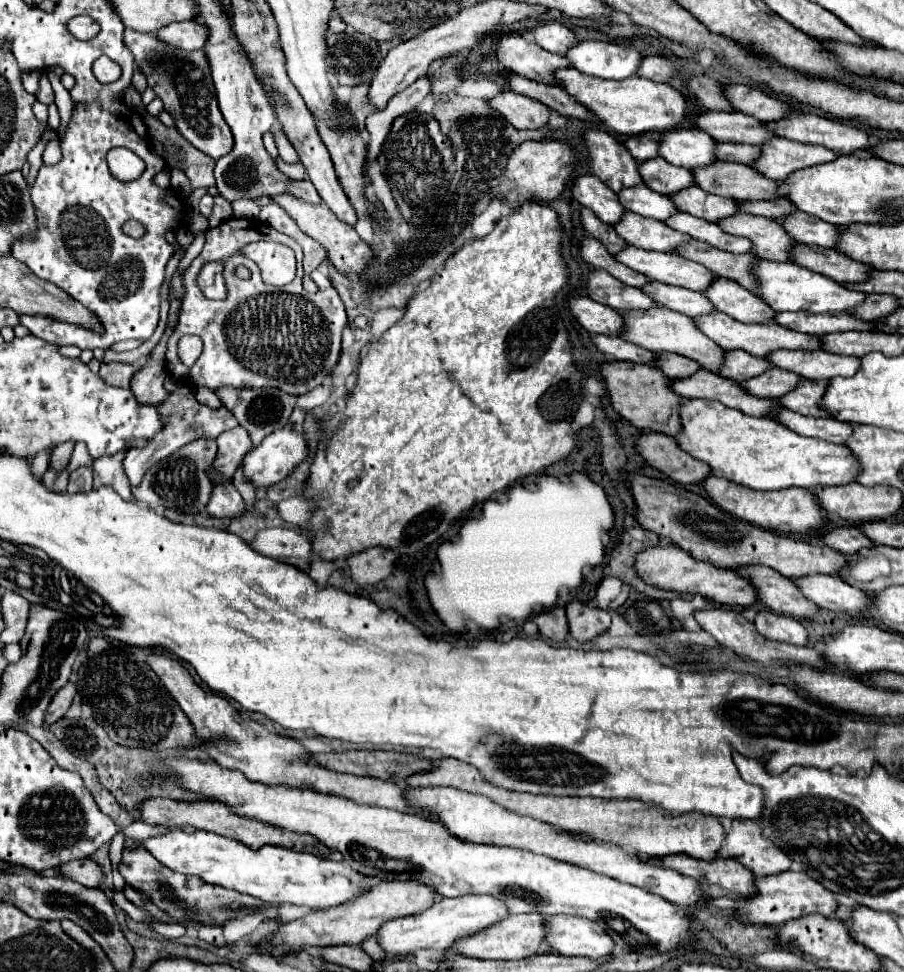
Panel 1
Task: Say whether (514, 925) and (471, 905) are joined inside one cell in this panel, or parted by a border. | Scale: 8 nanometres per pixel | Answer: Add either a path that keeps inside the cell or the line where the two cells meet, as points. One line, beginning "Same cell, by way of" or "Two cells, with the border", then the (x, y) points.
Two cells, with the border (450, 951), (455, 942), (458, 942), (461, 938), (471, 937), (491, 929), (491, 926), (498, 925), (499, 922), (506, 920), (510, 915)

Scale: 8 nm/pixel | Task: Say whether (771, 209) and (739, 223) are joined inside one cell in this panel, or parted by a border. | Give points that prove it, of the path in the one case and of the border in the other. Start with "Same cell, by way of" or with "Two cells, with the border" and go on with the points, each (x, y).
Two cells, with the border (741, 212), (752, 214), (755, 216), (764, 216), (765, 218), (770, 218), (771, 220), (780, 221)

